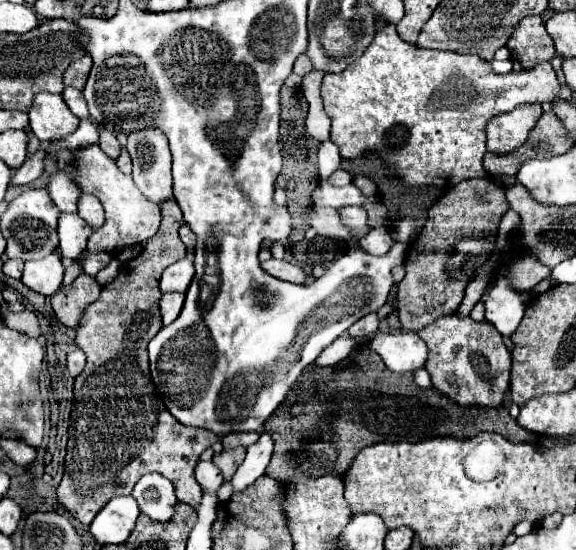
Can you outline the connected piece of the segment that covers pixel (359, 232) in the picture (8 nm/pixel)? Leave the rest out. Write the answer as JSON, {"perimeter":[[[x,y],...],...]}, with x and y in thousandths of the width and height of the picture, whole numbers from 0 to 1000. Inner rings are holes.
{"perimeter":[[[602,375],[602,378],[589,382],[589,393],[592,393],[595,411],[602,411],[620,436],[627,436],[630,429],[641,425],[644,415],[637,407],[637,389],[627,375]]]}

